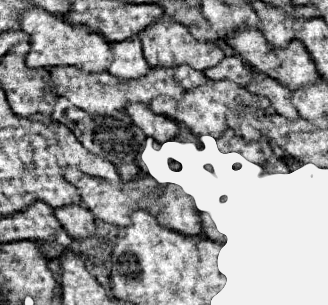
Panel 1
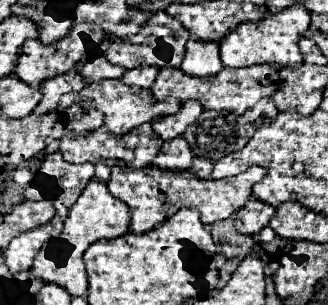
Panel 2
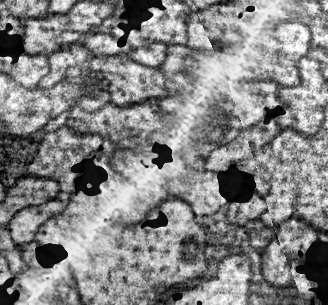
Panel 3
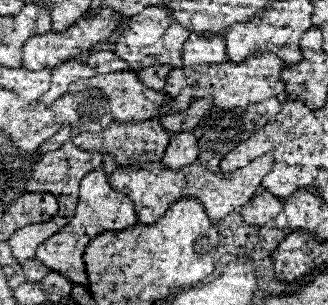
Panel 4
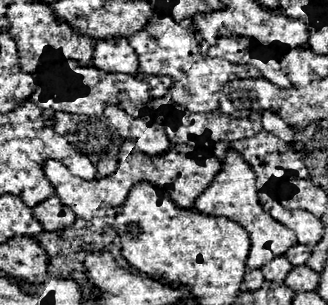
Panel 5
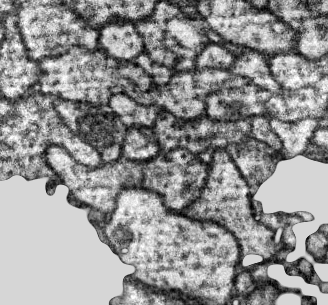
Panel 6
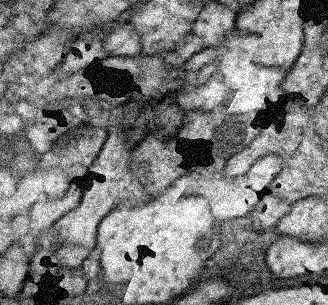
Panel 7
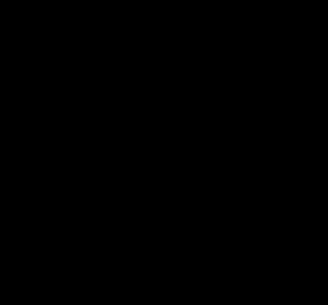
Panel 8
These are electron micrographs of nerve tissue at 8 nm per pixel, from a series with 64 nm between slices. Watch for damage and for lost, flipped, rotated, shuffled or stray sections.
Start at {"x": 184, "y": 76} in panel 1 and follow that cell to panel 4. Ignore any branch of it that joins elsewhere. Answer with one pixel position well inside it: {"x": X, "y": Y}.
{"x": 154, "y": 78}

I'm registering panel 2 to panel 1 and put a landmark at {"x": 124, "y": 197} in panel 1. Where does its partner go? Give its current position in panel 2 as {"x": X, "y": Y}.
{"x": 203, "y": 197}

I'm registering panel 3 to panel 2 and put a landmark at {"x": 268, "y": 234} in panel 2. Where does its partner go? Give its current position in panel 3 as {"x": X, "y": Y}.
{"x": 257, "y": 230}

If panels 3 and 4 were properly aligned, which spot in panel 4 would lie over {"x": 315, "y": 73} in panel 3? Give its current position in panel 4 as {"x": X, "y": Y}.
{"x": 317, "y": 52}

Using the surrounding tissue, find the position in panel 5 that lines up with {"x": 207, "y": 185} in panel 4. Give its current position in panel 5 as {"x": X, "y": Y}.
{"x": 128, "y": 175}

